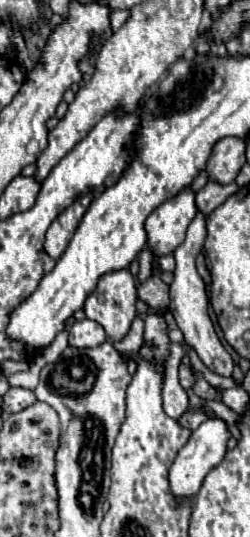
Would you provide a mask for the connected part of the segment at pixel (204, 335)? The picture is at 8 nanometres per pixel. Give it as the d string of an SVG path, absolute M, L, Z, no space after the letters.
M202 211L196 213L194 221L190 223L188 231L186 231L186 239L182 245L178 245L178 249L174 251L174 259L176 259L176 269L174 269L174 281L170 285L170 311L184 335L184 341L188 347L192 347L198 357L202 359L202 363L212 371L218 373L222 377L232 377L232 357L230 353L224 349L224 345L220 343L216 329L212 325L212 319L208 315L208 293L206 293L206 285L202 281L202 277L196 271L194 259L196 255L202 251L204 239L206 239L206 215Z

